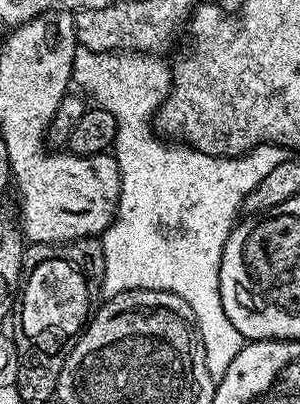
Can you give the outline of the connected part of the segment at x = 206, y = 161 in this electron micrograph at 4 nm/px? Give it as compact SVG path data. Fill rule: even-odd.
M77 47L74 54L72 78L75 87L80 87L77 89L91 97L99 107L110 110L116 119L114 155L120 167L120 205L116 207L116 219L102 233L103 295L117 296L130 290L178 294L192 311L194 327L204 346L206 370L214 378L223 378L226 374L224 364L234 362L246 343L244 336L234 330L234 322L226 318L226 310L222 310L220 263L224 261L224 244L233 235L232 223L244 208L246 194L250 194L250 190L254 190L254 186L278 166L282 149L276 144L259 144L242 156L211 156L196 152L183 142L161 138L154 127L154 117L172 91L172 68L160 60L163 59L159 55L131 50L97 52L88 56L88 48L82 52Z

